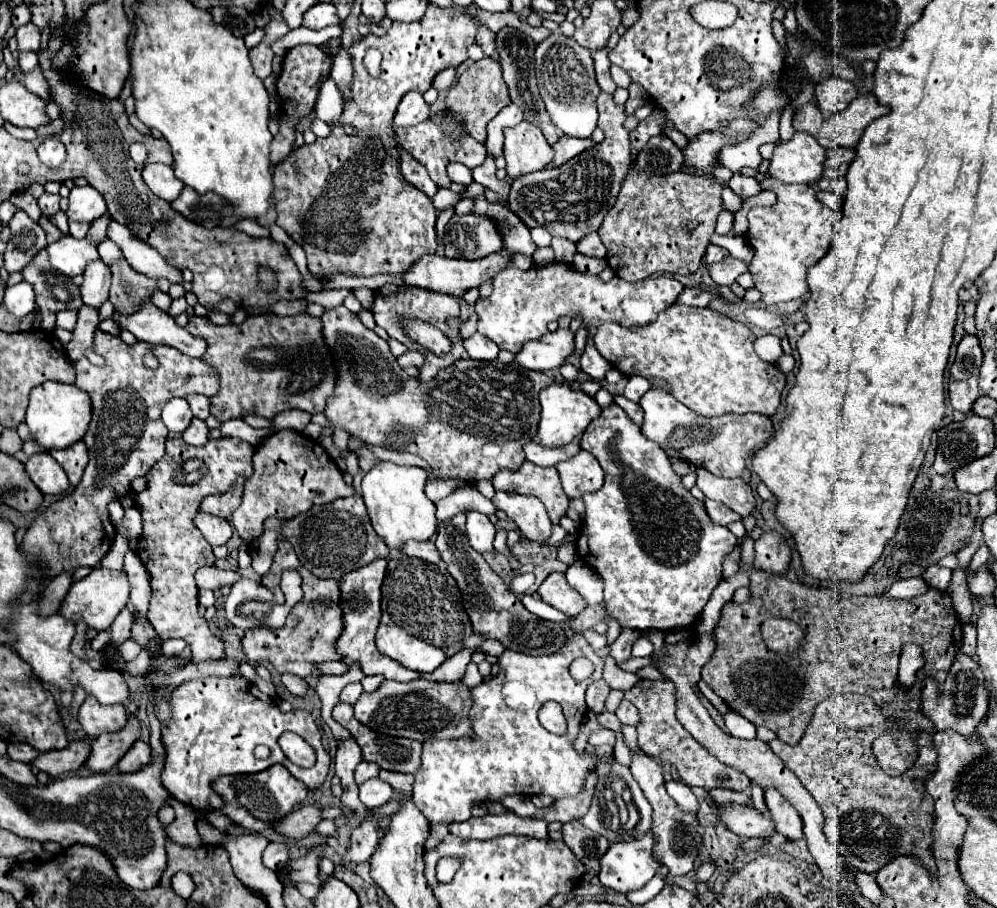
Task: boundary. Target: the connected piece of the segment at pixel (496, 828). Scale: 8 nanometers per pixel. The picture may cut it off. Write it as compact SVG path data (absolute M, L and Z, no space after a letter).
M503 813L503 815L485 815L485 817L471 817L465 823L453 823L449 827L449 833L461 837L461 839L477 839L477 841L489 841L499 835L529 835L537 839L547 839L547 823L543 819L523 819L515 813Z

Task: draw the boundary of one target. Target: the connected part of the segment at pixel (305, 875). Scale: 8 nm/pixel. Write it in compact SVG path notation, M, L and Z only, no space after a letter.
M327 835L323 837L323 843L317 845L313 851L309 851L305 857L299 857L297 861L289 863L289 877L293 883L315 883L315 885L323 885L323 881L319 879L319 859L323 857L323 849L327 843Z

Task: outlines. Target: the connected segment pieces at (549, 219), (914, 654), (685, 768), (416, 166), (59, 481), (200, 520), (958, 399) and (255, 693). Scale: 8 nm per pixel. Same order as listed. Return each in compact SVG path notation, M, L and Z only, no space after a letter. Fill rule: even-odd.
M601 91L601 95L597 97L597 107L599 107L599 127L605 133L603 143L573 157L561 167L527 173L525 177L517 177L513 181L511 195L509 195L509 209L517 213L517 217L523 219L527 227L537 227L537 225L551 227L551 235L561 235L577 243L585 235L597 231L603 223L603 217L613 207L619 193L619 185L627 177L633 161L629 131L623 127L627 115L625 115L625 107L617 105L613 101L613 95L605 91ZM559 225L563 225L563 231L557 231Z
M903 645L903 653L899 659L899 683L905 687L911 687L915 683L915 673L923 667L923 655L919 645Z
M641 679L633 689L625 691L625 699L637 707L641 717L641 725L637 727L637 741L641 749L645 749L645 753L653 755L655 759L665 759L673 763L687 785L697 785L703 789L725 787L733 791L745 791L751 785L751 781L743 773L737 773L737 769L729 769L729 765L721 765L721 761L709 757L709 751L705 751L705 747L697 743L691 737L691 733L683 729L683 725L677 721L675 715L677 699L675 699L673 683L669 683L667 679L663 681Z
M399 147L399 153L401 153L401 173L403 173L403 177L411 183L411 185L415 185L417 189L421 189L427 197L433 197L435 193L437 193L437 185L429 179L429 175L425 173L425 167L419 163L419 161L415 161L407 151L403 151L401 147Z
M37 453L27 459L25 471L29 473L31 481L41 489L41 493L59 495L65 493L69 487L69 479L61 465L49 453Z
M197 513L197 517L193 519L195 527L203 533L203 537L215 547L215 545L227 545L227 541L231 539L231 525L215 515L207 515L207 513Z
M969 377L965 381L951 379L949 381L949 397L951 397L953 409L961 411L963 415L971 413L973 403L981 397L981 389L977 385L977 377Z
M241 675L203 677L203 679L185 681L171 693L169 707L171 707L171 717L161 723L161 741L167 749L161 781L163 781L163 787L177 801L191 805L193 809L209 811L207 807L213 807L213 809L223 807L223 800L219 799L215 791L211 789L211 781L221 775L259 773L269 769L275 763L281 763L289 769L289 773L295 779L305 783L307 789L315 791L323 785L329 773L331 757L323 749L321 731L317 723L313 721L311 713L279 711L279 707L269 695L261 693L257 685L253 685ZM283 731L293 731L301 735L315 749L317 763L313 767L309 769L297 767L283 755L281 747L277 745L277 739ZM257 745L267 745L271 749L269 759L265 761L255 759L253 749Z

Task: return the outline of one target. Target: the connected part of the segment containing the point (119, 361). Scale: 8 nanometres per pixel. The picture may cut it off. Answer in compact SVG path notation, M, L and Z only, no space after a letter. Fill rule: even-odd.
M95 329L93 351L105 357L107 365L103 369L91 365L87 357L75 361L75 385L89 393L93 405L93 417L83 437L89 451L89 463L83 479L71 495L51 503L45 513L29 525L23 537L23 549L33 553L33 557L41 563L45 561L55 575L65 569L71 571L77 567L101 565L101 559L107 555L115 539L115 527L107 511L109 501L119 499L121 491L127 495L131 491L131 479L147 475L155 461L159 461L165 453L165 439L169 431L161 421L163 405L171 397L185 397L187 393L203 393L211 397L219 389L219 377L209 365L201 359L181 355L173 347L147 345L141 341L125 345L121 337ZM147 349L151 349L159 359L157 371L147 369L141 361Z

